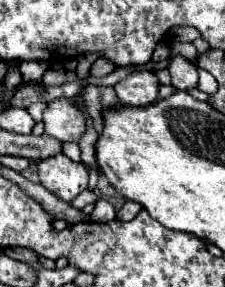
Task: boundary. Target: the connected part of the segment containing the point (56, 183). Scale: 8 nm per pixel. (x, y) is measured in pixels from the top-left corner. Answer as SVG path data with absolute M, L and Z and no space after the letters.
M64 154L38 162L40 184L64 202L76 198L88 188L88 170L82 162L72 162Z

